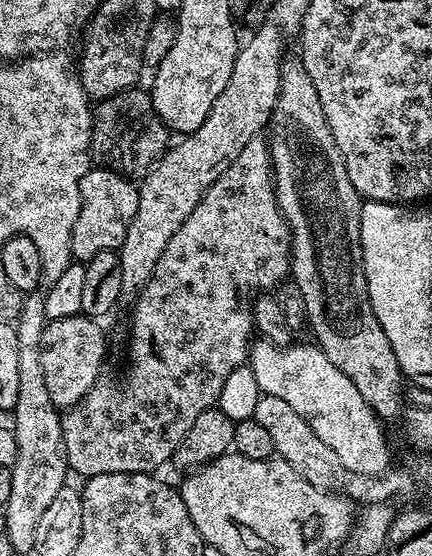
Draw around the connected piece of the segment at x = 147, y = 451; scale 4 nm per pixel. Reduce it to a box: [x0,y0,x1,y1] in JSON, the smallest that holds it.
[61,136,291,478]

